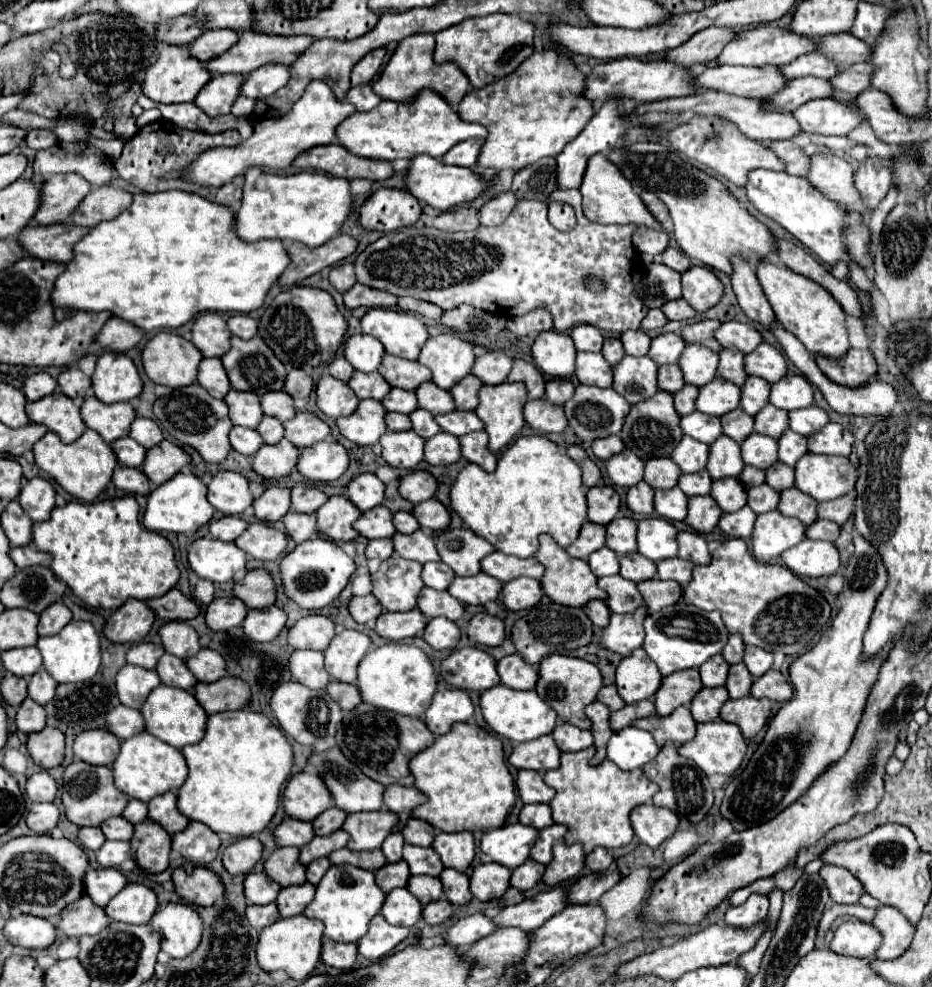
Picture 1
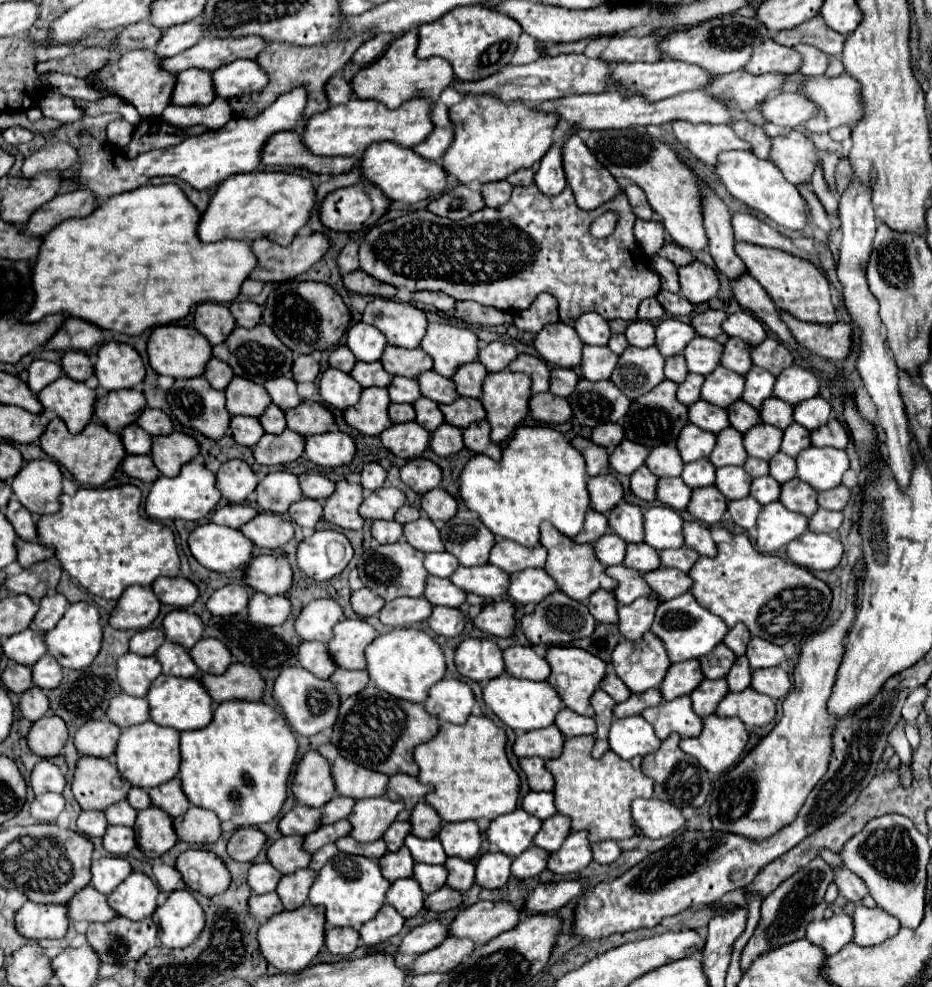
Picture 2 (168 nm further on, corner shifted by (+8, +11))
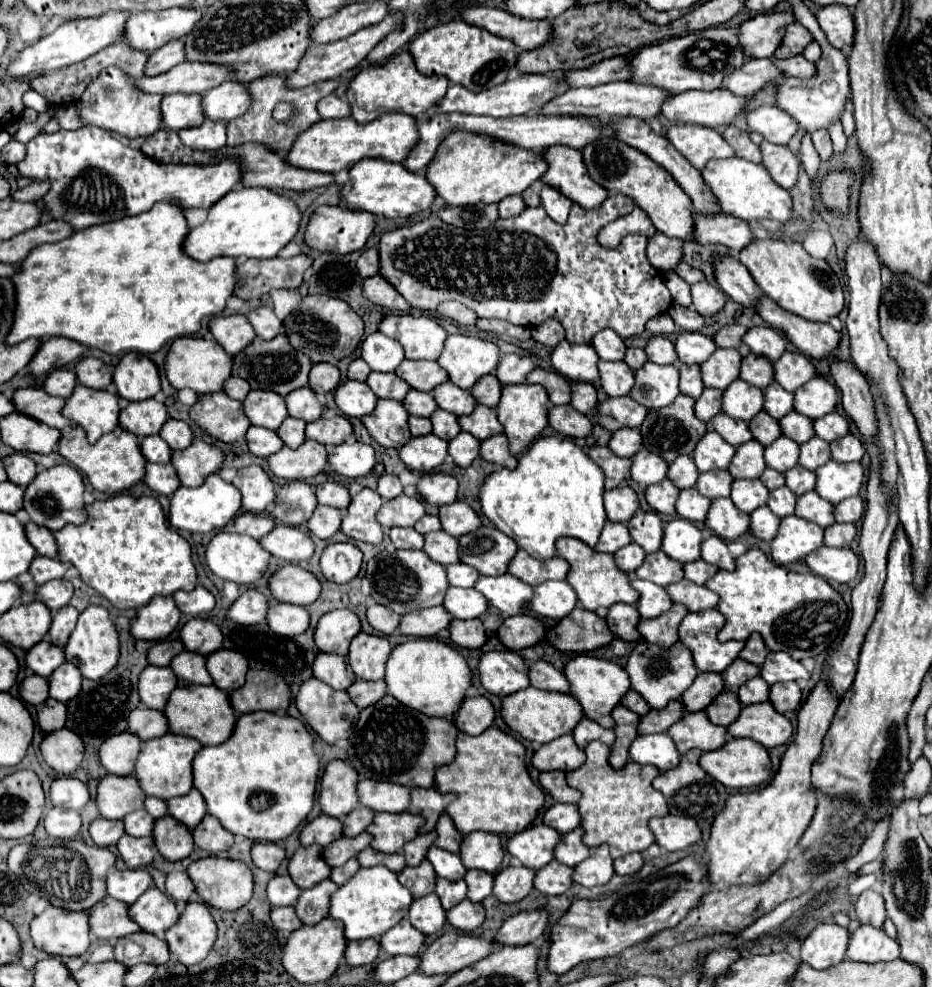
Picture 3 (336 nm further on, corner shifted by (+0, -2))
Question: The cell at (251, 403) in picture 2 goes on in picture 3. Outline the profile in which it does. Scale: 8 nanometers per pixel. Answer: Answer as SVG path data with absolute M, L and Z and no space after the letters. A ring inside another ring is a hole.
M250 391L242 401L244 415L252 425L268 427L276 431L280 423L288 417L288 409L284 399L272 391Z

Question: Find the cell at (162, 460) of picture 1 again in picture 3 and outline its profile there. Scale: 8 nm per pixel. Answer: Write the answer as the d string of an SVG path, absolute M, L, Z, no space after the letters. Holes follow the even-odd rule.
M194 439L194 443L182 451L172 453L172 465L184 487L196 487L206 475L212 475L222 465L222 451L214 445Z

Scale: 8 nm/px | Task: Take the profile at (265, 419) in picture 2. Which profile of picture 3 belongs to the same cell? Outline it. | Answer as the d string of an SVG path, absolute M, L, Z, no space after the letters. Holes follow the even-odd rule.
M286 417L276 433L280 435L280 439L284 441L286 447L296 449L296 447L302 445L302 441L306 439L306 435L304 435L304 427L306 427L304 421L294 419L294 417Z

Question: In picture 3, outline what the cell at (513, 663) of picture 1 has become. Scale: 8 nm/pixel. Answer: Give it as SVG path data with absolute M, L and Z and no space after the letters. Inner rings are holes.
M536 661L530 665L528 669L530 675L530 685L536 689L544 689L544 691L558 691L558 693L568 693L570 685L564 677L562 671L554 669L550 663L546 661Z

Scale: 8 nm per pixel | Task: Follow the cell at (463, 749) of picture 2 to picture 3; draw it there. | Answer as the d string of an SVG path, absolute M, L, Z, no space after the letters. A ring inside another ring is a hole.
M488 727L476 737L458 733L454 761L436 769L434 789L442 795L456 795L456 799L448 803L446 813L460 833L518 833L534 821L538 809L544 805L544 791L532 783L524 765L524 751L518 739L498 727Z

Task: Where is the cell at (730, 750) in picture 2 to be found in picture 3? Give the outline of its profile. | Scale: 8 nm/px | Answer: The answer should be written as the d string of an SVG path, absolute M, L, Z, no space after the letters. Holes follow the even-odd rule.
M728 739L720 749L708 751L700 757L700 767L712 775L716 781L720 781L726 787L732 789L746 789L746 787L758 787L760 783L768 781L770 775L770 757L768 751L752 741L752 739Z

